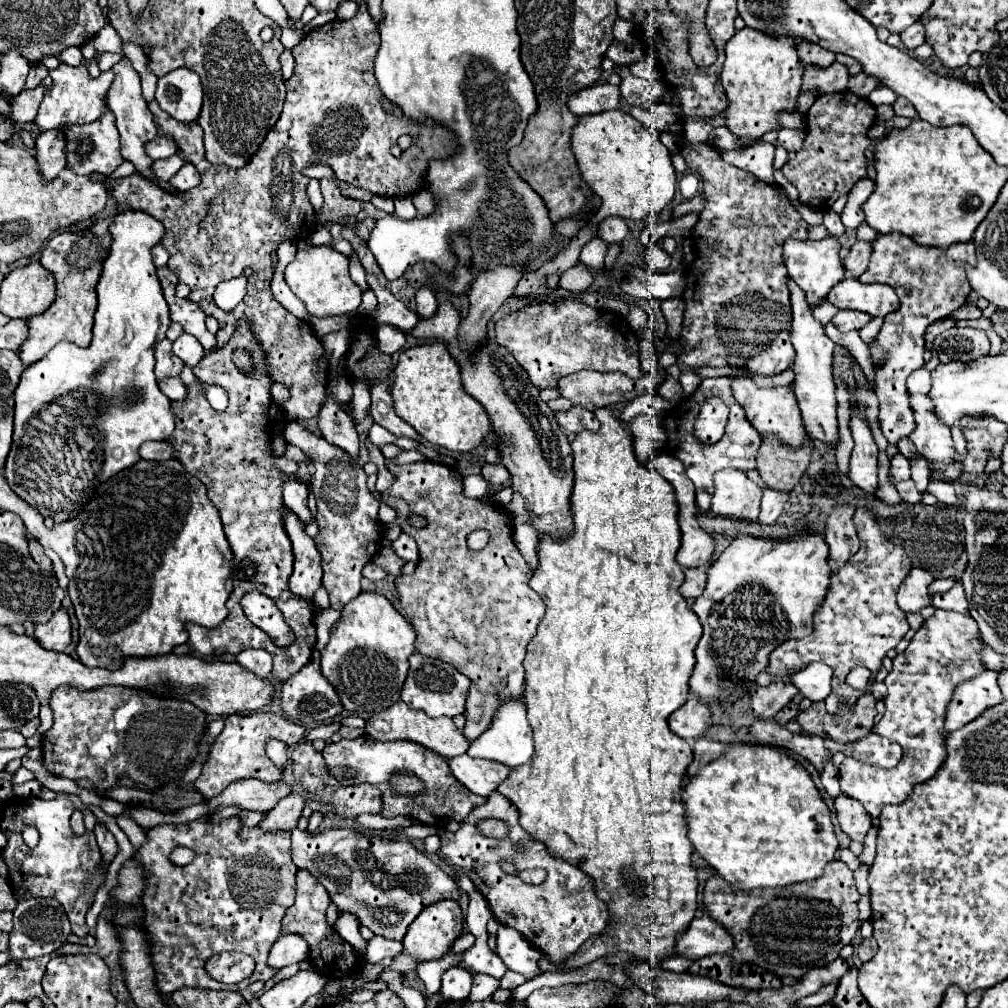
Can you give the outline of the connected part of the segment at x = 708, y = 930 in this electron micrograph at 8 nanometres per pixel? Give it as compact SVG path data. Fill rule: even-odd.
M702 916L694 918L686 932L676 934L674 954L688 960L700 960L716 952L728 952L730 948L732 936L728 936L728 932L724 932L724 928L716 920Z

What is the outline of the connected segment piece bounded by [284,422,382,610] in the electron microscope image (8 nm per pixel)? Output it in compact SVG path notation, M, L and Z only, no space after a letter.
M288 422L284 429L284 438L288 444L294 444L298 448L302 448L302 452L308 456L308 460L314 464L316 472L310 478L312 486L314 486L314 494L316 494L316 510L318 510L318 526L320 526L320 534L316 536L316 544L320 548L320 556L322 556L322 570L324 570L324 578L322 584L330 594L330 602L334 610L342 610L350 600L354 600L360 594L360 580L362 580L362 568L372 560L372 556L376 556L376 552L380 550L380 536L382 536L382 524L378 520L378 506L380 502L374 498L374 494L368 490L366 486L366 472L362 470L362 466L358 464L358 460L354 460L348 452L344 452L338 446L328 444L324 438L310 434L308 430L304 430L302 426L298 426L298 422Z

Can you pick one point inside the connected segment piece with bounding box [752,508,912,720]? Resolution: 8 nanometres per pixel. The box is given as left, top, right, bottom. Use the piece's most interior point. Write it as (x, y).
(860, 622)

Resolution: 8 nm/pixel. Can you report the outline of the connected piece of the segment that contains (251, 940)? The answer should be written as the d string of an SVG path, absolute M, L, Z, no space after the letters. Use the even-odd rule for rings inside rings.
M236 816L228 818L228 820L222 820L220 824L212 824L210 818L198 818L194 822L188 822L188 824L160 824L160 826L154 826L150 828L148 832L148 840L144 842L144 846L136 852L136 862L144 868L144 880L146 880L146 888L144 888L144 894L142 894L142 904L146 908L146 928L148 928L148 934L150 934L150 940L154 944L152 948L152 962L154 962L154 970L156 970L156 984L160 988L162 994L170 994L182 986L198 986L198 988L212 988L216 990L220 986L220 982L216 982L208 972L206 972L206 960L216 954L216 952L224 952L224 950L236 950L236 952L246 952L250 954L254 960L256 960L256 970L254 974L250 976L250 984L256 982L256 980L270 980L274 978L278 972L274 968L268 968L268 952L272 948L272 944L276 942L280 930L282 930L282 918L286 914L286 908L294 904L294 876L298 872L296 864L292 864L292 852L290 852L290 832L264 832L260 828L246 828L240 824L240 820ZM176 846L186 846L190 850L196 852L196 858L188 864L188 866L176 866L174 862L170 862L170 852L176 848Z

